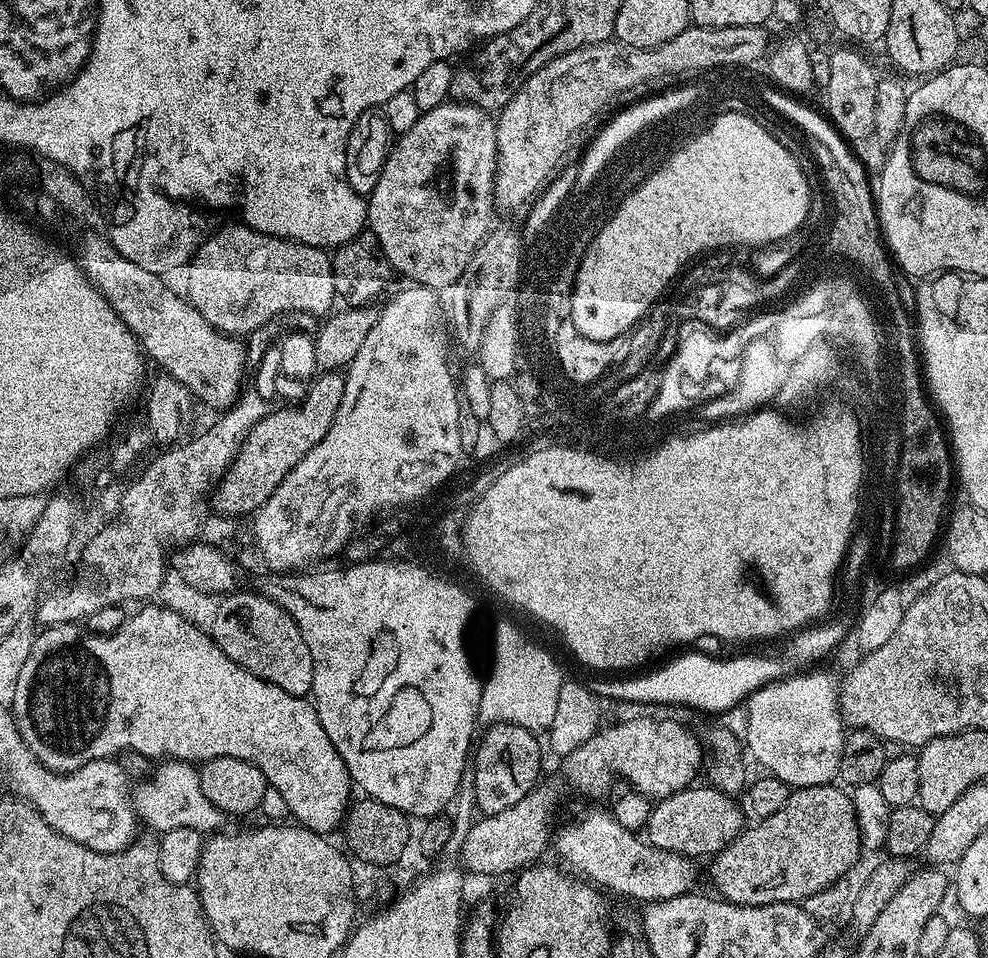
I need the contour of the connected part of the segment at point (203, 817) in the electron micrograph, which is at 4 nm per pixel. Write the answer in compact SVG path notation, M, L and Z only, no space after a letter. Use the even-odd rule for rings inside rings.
M169 761L160 767L155 771L154 782L141 787L139 794L133 797L133 808L143 825L145 823L158 834L172 829L192 829L198 830L202 836L210 836L225 829L227 815L202 794L199 771L191 763Z

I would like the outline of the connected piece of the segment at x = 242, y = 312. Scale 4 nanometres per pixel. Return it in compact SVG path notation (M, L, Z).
M239 222L233 225L233 228L224 226L213 232L186 265L188 281L183 291L187 300L195 306L198 314L202 314L202 318L206 318L210 326L233 338L244 338L283 312L308 312L317 318L324 318L333 311L332 303L337 303L338 297L332 262L325 249L262 234Z

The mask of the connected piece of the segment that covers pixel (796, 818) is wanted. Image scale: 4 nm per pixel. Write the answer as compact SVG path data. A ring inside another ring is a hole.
M834 784L793 789L777 814L745 827L709 863L715 893L736 905L801 903L818 890L841 881L862 852L852 799L847 791L842 791Z

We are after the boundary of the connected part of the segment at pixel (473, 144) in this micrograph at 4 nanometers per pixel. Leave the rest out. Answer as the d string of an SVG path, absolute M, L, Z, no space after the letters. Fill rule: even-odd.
M449 102L438 106L429 112L421 112L418 122L410 126L410 130L399 133L398 139L389 147L388 157L380 171L378 186L366 198L368 206L367 227L378 238L381 248L384 249L384 257L388 259L393 273L401 272L405 281L421 288L433 290L447 290L459 276L466 270L470 258L476 253L476 248L488 235L493 227L492 208L494 209L494 193L496 190L496 120L482 108L476 108L472 104L463 102Z

